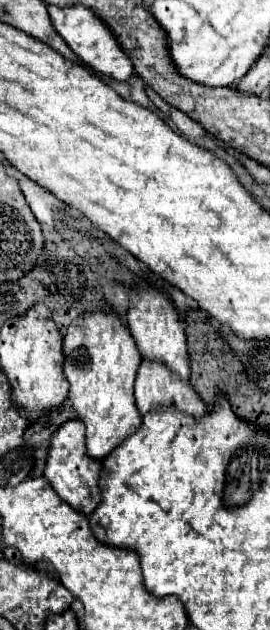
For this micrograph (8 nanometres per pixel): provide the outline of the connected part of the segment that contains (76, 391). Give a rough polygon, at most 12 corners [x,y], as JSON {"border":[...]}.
{"border":[[103,309],[63,337],[69,405],[103,461],[141,427],[141,355]]}

